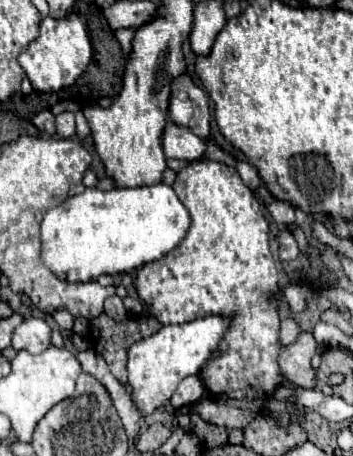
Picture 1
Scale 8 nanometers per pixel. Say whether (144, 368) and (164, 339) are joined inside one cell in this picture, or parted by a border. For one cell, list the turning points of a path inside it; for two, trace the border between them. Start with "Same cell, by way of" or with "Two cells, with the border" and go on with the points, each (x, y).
Same cell, by way of (150, 353)

